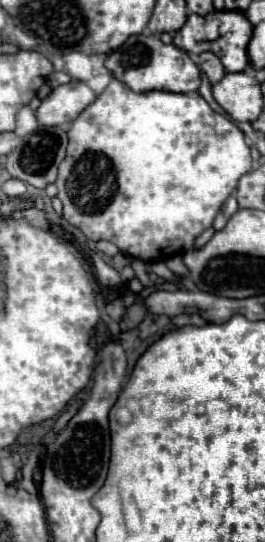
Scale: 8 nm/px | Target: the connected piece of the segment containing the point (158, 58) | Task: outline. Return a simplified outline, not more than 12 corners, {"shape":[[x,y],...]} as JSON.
{"shape":[[130,36],[106,68],[134,92],[196,92],[200,68],[158,36]]}

